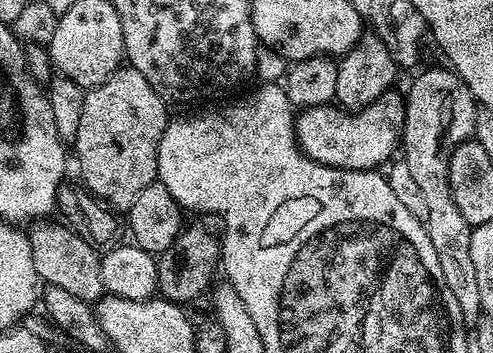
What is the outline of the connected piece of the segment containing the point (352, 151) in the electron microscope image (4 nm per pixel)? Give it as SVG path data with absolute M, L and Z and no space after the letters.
M386 93L355 112L336 104L303 107L294 118L300 153L313 162L337 166L339 170L376 170L380 165L383 167L395 150L397 153L404 133L406 98L403 93L396 93Z

